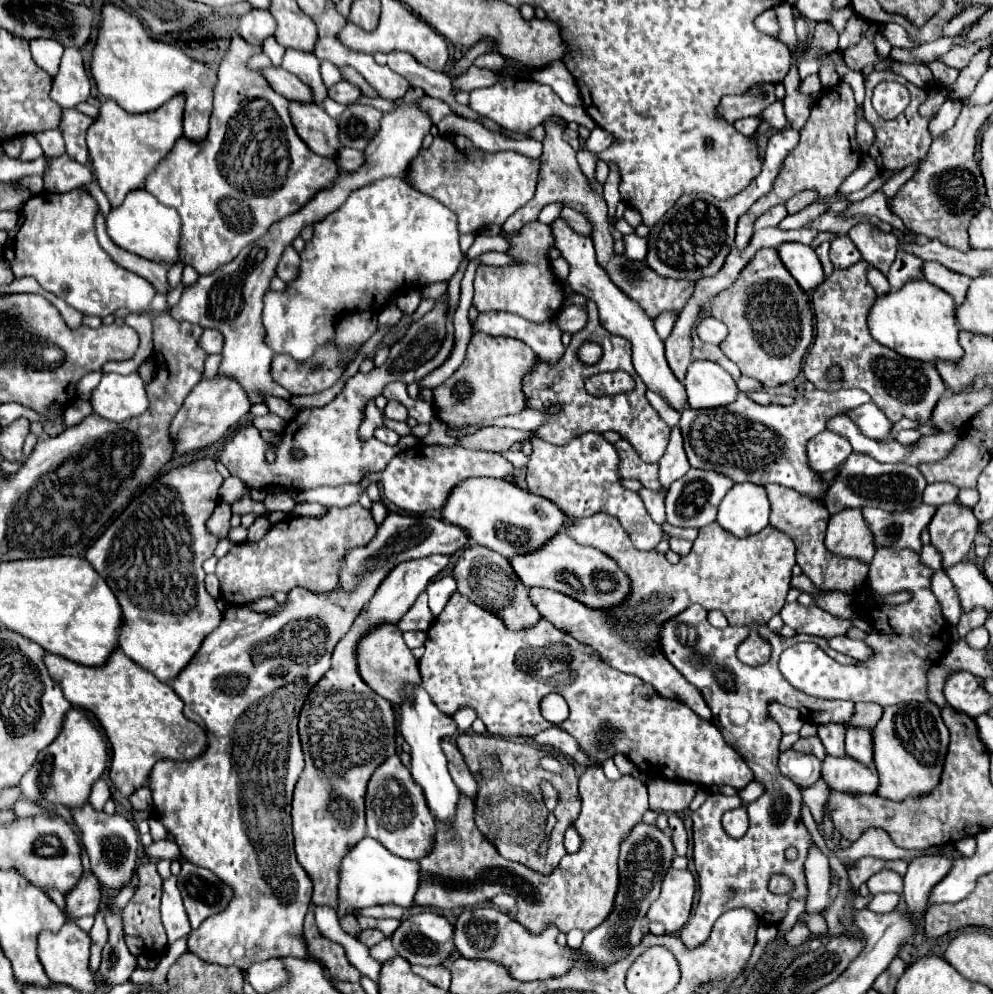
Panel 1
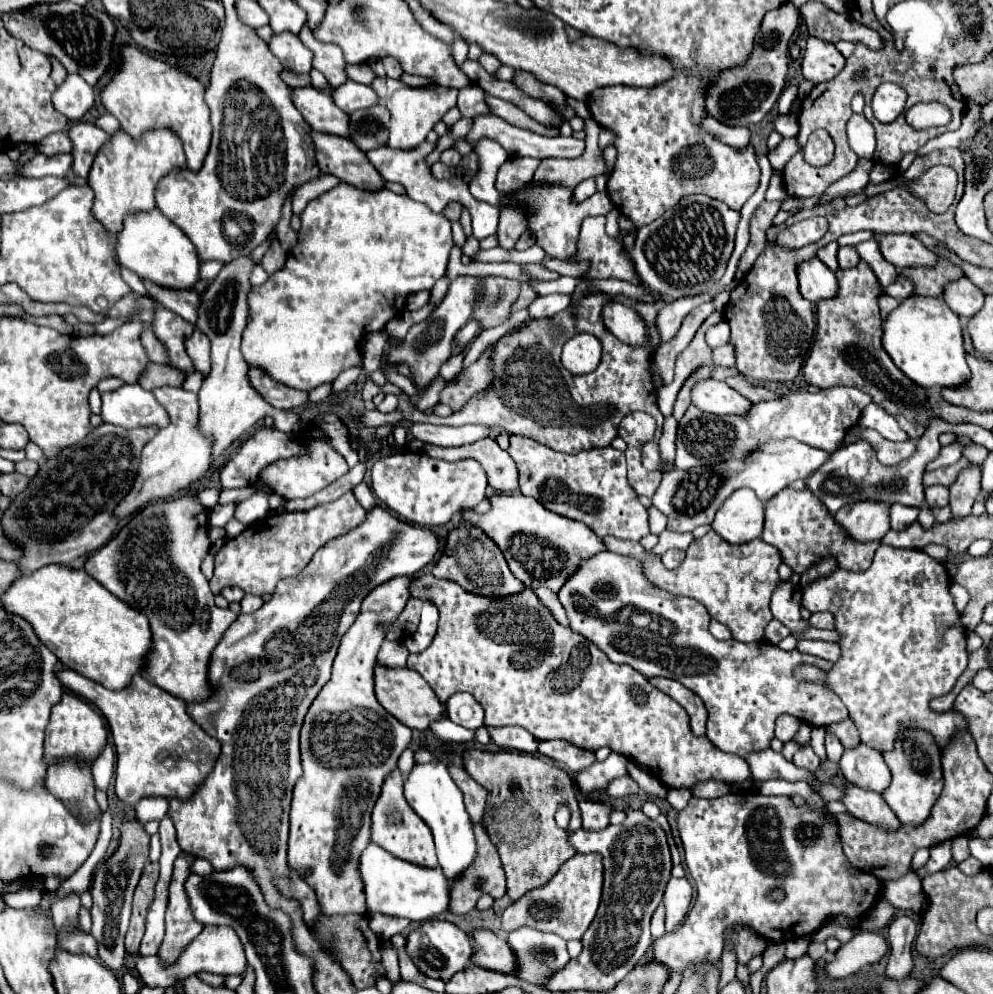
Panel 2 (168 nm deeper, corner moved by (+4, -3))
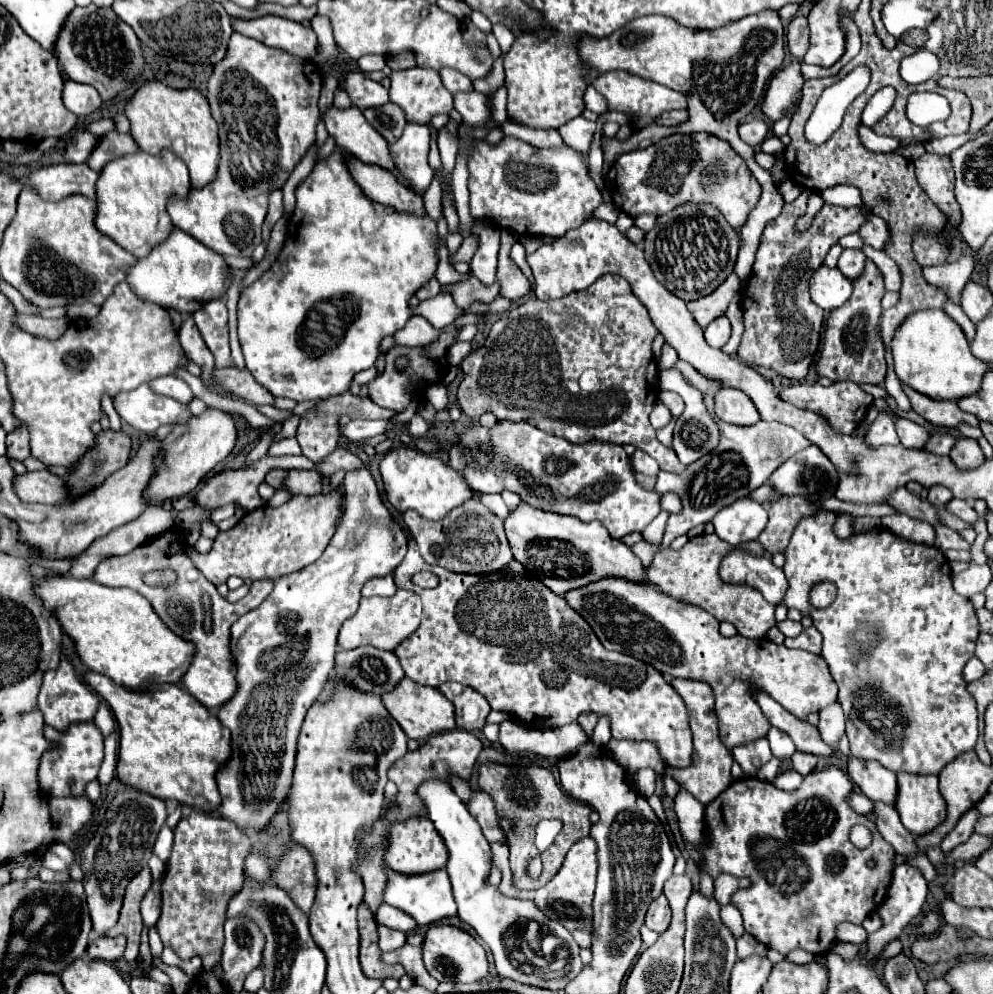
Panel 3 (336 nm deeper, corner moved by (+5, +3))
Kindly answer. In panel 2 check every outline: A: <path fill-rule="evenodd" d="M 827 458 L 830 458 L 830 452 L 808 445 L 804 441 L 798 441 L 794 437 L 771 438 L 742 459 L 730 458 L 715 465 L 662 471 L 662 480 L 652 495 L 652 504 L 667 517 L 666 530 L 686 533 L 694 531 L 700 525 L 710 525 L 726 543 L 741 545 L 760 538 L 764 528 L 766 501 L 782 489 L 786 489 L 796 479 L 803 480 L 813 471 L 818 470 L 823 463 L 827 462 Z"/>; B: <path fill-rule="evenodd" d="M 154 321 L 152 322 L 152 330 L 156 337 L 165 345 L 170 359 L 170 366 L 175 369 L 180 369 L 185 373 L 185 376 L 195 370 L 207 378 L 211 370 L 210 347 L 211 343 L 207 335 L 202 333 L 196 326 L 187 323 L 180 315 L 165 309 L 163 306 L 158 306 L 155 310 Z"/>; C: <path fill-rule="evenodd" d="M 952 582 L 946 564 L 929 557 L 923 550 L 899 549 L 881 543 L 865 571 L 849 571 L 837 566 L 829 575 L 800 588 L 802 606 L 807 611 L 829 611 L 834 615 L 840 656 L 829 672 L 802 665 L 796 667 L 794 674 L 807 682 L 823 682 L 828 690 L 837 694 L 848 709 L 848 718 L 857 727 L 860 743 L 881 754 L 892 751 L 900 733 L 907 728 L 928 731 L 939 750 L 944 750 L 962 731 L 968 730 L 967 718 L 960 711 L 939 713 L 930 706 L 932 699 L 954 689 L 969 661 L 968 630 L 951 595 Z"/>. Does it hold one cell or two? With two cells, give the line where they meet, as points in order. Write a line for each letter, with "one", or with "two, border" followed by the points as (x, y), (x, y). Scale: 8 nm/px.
A: two, border (765, 502), (758, 498), (750, 488), (738, 488), (722, 503), (714, 514), (710, 525)
B: two, border (196, 328), (184, 339), (184, 349), (194, 369)
C: one

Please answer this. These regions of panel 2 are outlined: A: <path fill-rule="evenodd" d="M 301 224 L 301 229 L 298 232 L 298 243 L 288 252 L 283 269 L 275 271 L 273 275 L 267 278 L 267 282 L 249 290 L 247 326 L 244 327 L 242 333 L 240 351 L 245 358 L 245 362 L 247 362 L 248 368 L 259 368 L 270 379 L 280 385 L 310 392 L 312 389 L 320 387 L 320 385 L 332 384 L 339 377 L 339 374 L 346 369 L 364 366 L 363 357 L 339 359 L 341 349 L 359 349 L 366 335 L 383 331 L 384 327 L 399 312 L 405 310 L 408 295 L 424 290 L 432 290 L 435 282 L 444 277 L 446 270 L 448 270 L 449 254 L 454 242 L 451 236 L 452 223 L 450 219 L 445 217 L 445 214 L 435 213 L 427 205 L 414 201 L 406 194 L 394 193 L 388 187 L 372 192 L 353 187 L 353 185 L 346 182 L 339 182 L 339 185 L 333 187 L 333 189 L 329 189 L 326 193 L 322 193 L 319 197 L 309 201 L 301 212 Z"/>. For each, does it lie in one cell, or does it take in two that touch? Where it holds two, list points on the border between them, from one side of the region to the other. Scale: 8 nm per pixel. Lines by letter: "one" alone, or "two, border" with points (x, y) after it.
A: one

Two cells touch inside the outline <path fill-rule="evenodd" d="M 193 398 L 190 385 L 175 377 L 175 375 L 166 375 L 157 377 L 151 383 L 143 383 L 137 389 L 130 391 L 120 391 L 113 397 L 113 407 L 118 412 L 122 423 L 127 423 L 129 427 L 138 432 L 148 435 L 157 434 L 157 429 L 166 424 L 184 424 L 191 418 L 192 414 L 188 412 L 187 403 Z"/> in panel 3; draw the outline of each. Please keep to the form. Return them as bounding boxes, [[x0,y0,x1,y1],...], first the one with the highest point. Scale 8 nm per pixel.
[[149,374,193,405],[113,383,193,435]]

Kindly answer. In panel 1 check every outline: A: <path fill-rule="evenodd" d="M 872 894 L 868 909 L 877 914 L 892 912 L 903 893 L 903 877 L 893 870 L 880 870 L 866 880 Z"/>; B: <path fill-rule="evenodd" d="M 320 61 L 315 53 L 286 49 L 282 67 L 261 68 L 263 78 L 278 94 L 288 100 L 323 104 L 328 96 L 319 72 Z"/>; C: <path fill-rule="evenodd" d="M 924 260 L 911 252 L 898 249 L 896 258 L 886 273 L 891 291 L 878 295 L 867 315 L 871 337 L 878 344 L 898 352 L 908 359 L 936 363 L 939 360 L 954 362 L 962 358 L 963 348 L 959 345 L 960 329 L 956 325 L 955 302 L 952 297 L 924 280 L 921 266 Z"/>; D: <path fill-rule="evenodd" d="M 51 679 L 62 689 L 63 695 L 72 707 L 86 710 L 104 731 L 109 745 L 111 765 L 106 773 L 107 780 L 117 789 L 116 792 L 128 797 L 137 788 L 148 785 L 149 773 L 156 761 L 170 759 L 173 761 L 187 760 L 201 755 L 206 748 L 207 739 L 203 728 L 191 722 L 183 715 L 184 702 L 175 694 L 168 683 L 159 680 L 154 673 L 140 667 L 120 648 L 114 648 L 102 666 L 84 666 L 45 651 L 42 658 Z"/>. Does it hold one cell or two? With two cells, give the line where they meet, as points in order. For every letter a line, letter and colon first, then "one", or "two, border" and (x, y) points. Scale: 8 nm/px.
A: two, border (899, 894), (895, 892), (880, 892), (872, 896)
B: two, border (281, 67), (290, 71), (308, 87), (313, 100)
C: two, border (923, 279), (911, 278), (899, 288), (892, 289)
D: one

